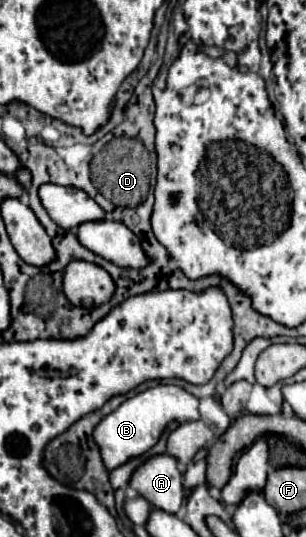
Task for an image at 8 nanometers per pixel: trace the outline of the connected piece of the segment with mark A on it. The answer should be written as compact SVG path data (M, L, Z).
M162 454L150 458L146 464L142 464L132 480L130 486L140 492L154 508L178 514L184 502L184 490L182 490L182 472L178 470L176 458Z

